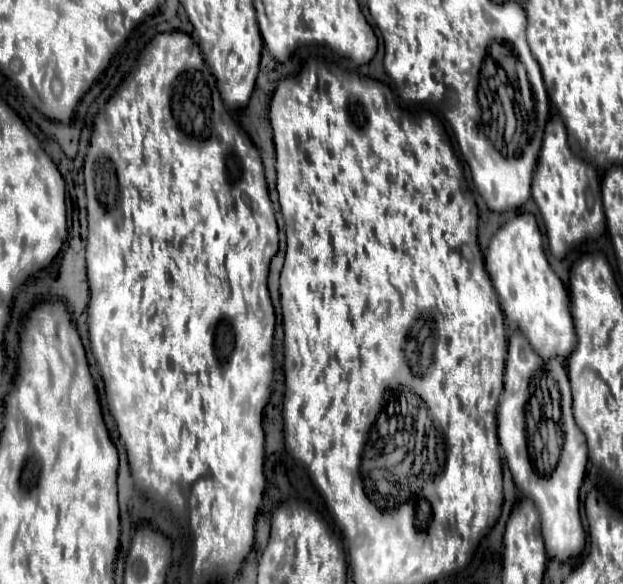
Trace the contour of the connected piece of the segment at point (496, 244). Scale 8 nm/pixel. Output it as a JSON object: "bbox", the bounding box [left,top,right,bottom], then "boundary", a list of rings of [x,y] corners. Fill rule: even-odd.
{"bbox":[485,213,577,363],"boundary":[[[531,213],[515,215],[491,237],[485,251],[485,269],[499,295],[507,321],[527,337],[543,361],[561,359],[565,363],[577,343],[569,293],[545,257],[541,233]]]}

